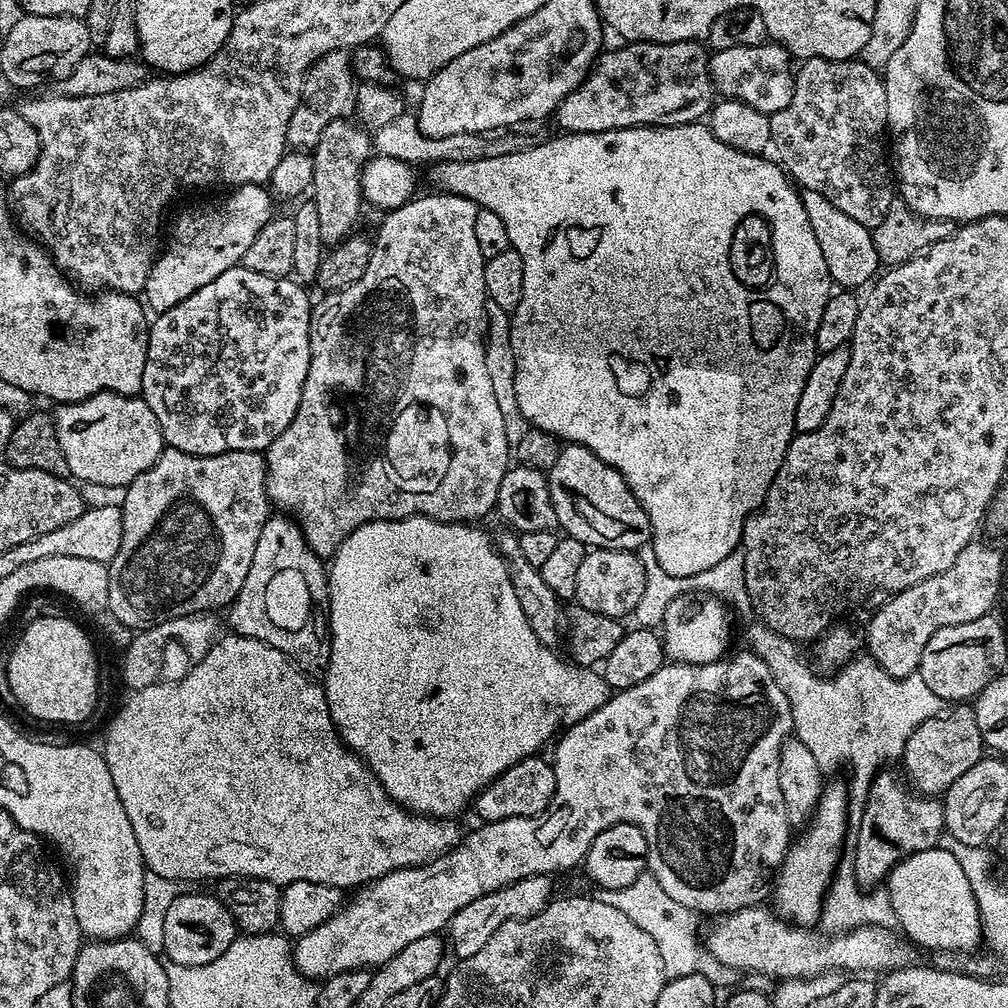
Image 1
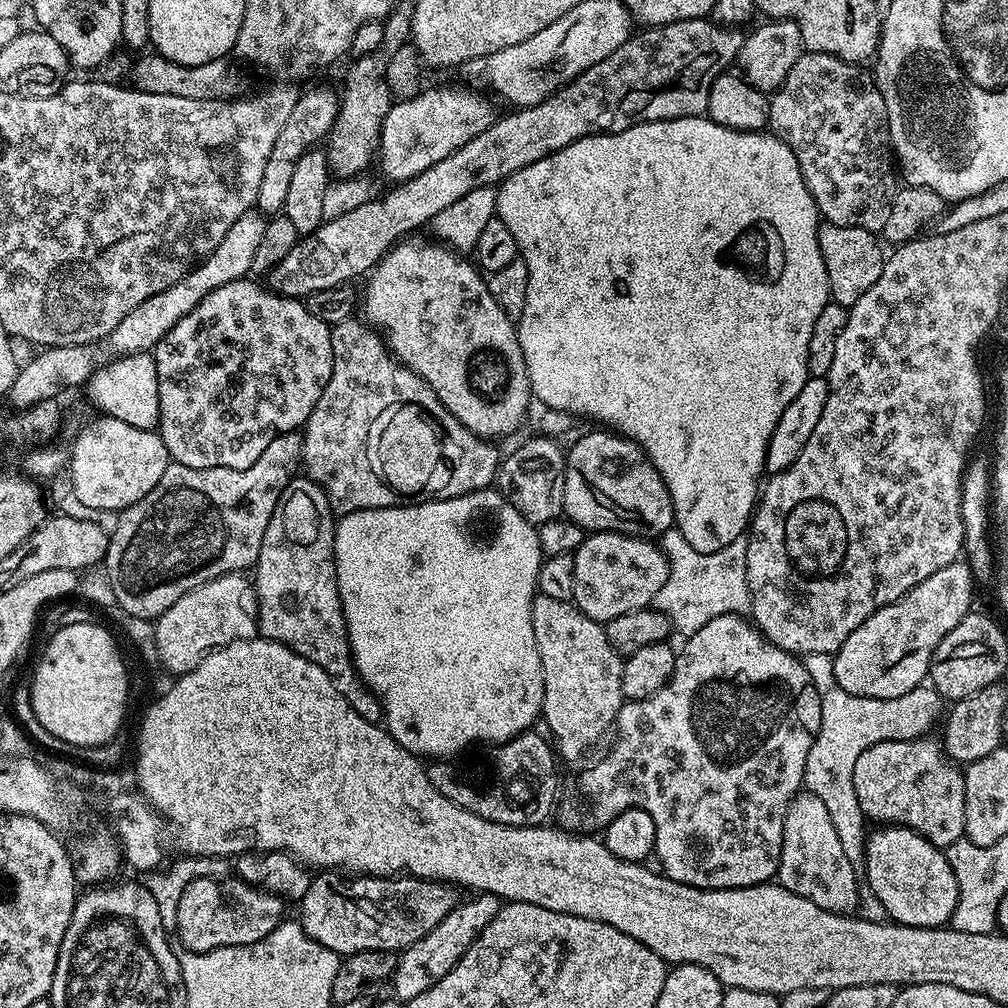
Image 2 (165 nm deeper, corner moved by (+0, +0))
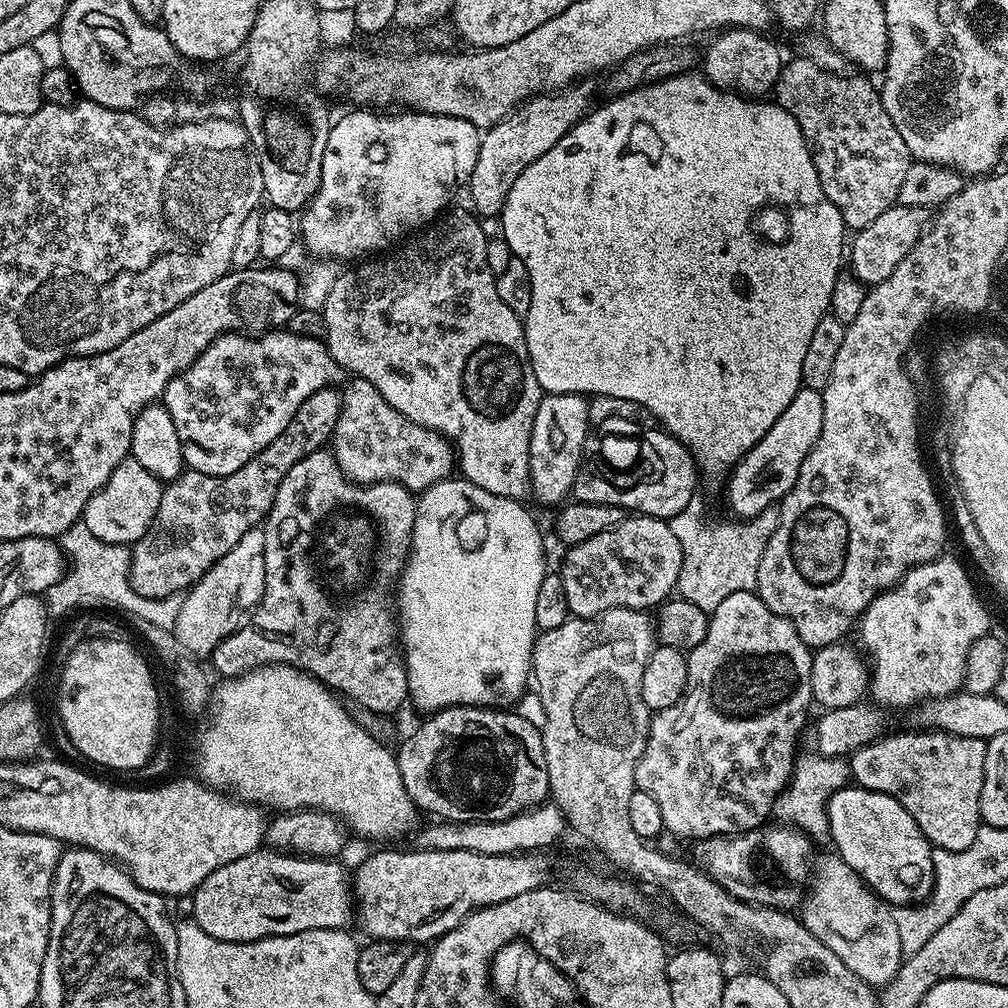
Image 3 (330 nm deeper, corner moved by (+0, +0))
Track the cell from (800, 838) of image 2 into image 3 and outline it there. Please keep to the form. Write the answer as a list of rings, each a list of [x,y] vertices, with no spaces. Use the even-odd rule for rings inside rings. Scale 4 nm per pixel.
[[[831,855],[821,860],[819,857],[815,865],[810,887],[802,901],[804,925],[814,938],[818,938],[818,942],[834,950],[834,954],[838,954],[838,958],[858,974],[858,978],[879,990],[898,974],[906,959],[906,945],[898,942],[898,925],[894,923],[892,908],[840,855]]]

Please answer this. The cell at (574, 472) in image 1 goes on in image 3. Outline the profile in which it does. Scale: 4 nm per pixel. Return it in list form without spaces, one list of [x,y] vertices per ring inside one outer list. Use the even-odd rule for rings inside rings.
[[[614,418],[608,421],[607,424],[597,427],[590,435],[584,440],[584,455],[578,466],[578,474],[574,478],[572,483],[571,495],[575,499],[582,502],[598,502],[599,504],[605,504],[606,506],[618,506],[624,509],[628,514],[639,514],[641,516],[653,516],[659,520],[671,520],[674,514],[678,514],[682,510],[686,510],[686,506],[690,502],[692,496],[697,495],[698,488],[696,488],[696,472],[698,476],[698,465],[691,452],[688,451],[688,447],[683,444],[676,437],[671,436],[670,433],[665,432],[663,427],[645,426],[643,424],[635,424],[629,420],[623,420],[622,418]]]

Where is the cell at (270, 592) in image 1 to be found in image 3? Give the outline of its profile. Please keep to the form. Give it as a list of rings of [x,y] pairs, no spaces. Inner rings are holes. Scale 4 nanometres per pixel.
[[[328,450],[312,452],[306,458],[302,458],[302,462],[290,466],[286,478],[282,478],[282,482],[278,486],[278,494],[274,494],[272,509],[269,510],[262,525],[264,537],[266,538],[266,550],[264,551],[266,582],[264,583],[264,593],[259,604],[252,609],[247,623],[230,633],[222,645],[224,660],[232,667],[232,670],[241,673],[249,672],[251,668],[258,668],[262,664],[289,664],[299,668],[302,672],[309,672],[321,684],[327,684],[333,693],[339,694],[341,697],[349,696],[353,705],[360,705],[366,710],[376,713],[396,714],[392,712],[398,711],[403,706],[404,700],[406,704],[409,699],[408,670],[404,667],[404,658],[401,649],[398,647],[398,616],[394,611],[394,600],[390,593],[393,591],[394,581],[397,579],[402,566],[408,563],[408,549],[412,547],[412,531],[414,530],[414,518],[416,517],[416,501],[417,497],[408,489],[389,480],[383,480],[377,484],[357,484],[355,480],[346,475],[344,469],[337,464],[335,456]],[[319,536],[328,536],[324,540],[324,556],[328,559],[328,572],[334,579],[344,580],[349,576],[350,579],[356,580],[361,576],[362,579],[368,580],[368,584],[358,585],[345,600],[332,600],[331,586],[324,584],[323,578],[316,573],[316,556],[312,551],[316,548],[316,539]]]

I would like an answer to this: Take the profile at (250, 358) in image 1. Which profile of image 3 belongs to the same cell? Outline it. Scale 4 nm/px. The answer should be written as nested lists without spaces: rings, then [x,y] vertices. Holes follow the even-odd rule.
[[[273,330],[259,336],[227,332],[212,340],[185,372],[179,372],[168,383],[162,403],[174,422],[174,430],[178,430],[185,465],[193,472],[225,476],[242,470],[250,458],[266,450],[266,446],[286,430],[298,406],[302,406],[310,394],[329,387],[336,375],[336,363],[323,339],[306,338],[287,330]]]

